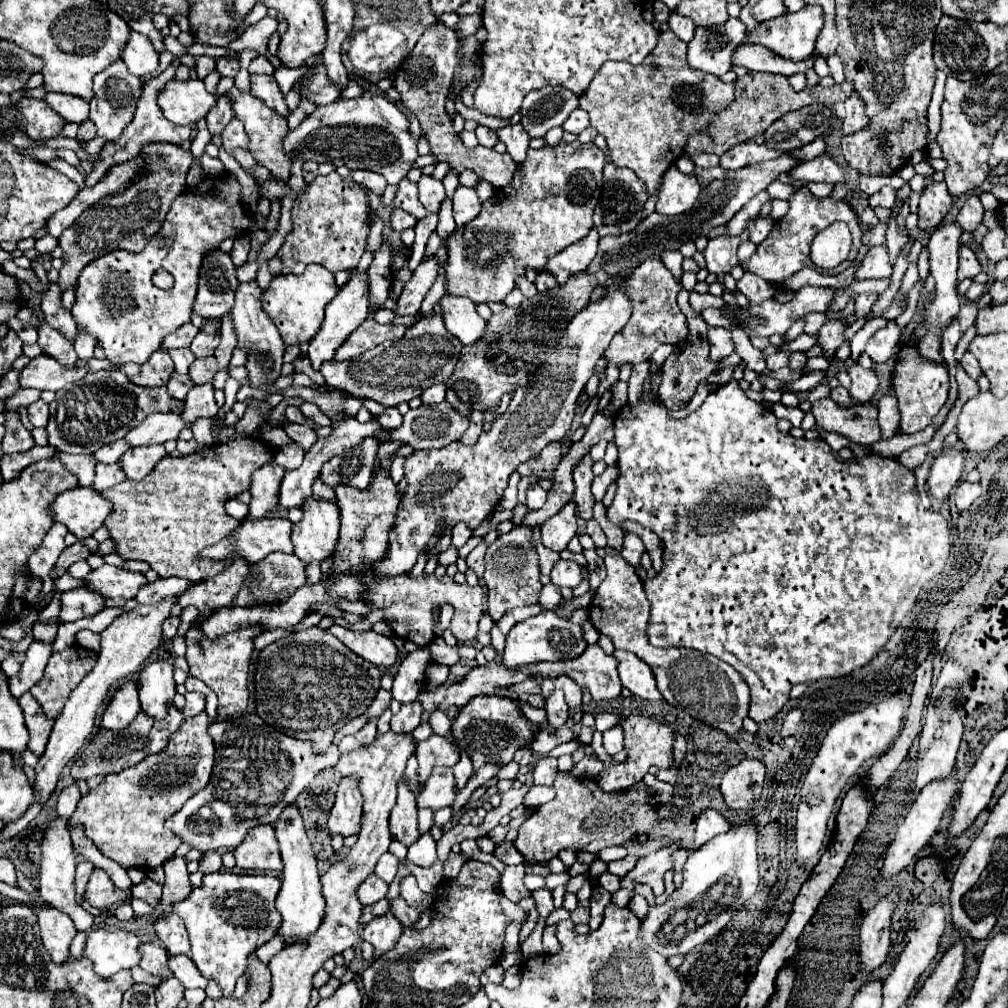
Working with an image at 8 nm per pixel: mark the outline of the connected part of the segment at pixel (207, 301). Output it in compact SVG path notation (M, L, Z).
M213 250L205 256L199 276L199 292L193 304L193 312L203 318L221 318L233 308L233 290L237 288L235 266L231 256Z

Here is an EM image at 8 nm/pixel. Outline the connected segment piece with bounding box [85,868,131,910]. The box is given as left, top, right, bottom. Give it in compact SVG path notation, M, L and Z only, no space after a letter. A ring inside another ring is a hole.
M95 868L93 874L89 876L85 898L87 898L87 902L91 906L105 910L109 906L115 906L119 900L129 898L129 896L131 896L129 890L117 890L115 888L115 884L111 882L111 878L105 874L105 870Z

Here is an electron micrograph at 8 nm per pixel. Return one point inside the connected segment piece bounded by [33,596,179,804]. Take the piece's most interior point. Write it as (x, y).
(128, 642)

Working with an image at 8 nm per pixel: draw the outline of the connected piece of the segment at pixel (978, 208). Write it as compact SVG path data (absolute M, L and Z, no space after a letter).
M971 196L967 198L967 202L963 204L957 222L967 230L967 232L975 232L975 228L983 222L983 206L979 202L979 196Z

